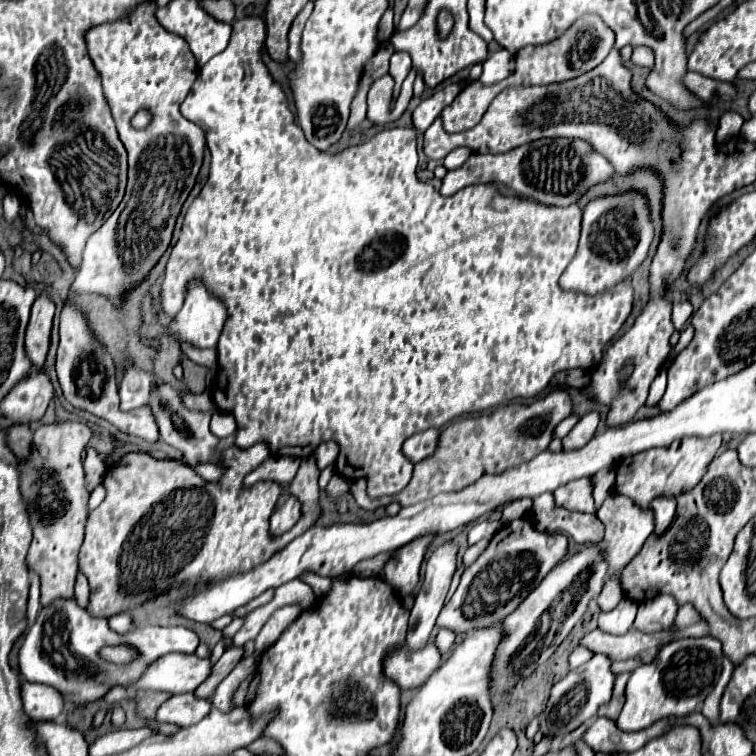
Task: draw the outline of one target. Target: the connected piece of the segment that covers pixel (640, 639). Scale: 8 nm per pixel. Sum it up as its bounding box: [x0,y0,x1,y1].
[578,622,708,662]

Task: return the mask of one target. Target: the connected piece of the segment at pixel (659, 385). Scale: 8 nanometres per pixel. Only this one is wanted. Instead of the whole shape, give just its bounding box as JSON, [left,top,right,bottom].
[648,368,666,406]

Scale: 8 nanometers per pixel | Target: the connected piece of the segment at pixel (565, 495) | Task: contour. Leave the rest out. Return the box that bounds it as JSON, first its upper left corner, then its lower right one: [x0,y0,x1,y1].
[554,478,594,514]

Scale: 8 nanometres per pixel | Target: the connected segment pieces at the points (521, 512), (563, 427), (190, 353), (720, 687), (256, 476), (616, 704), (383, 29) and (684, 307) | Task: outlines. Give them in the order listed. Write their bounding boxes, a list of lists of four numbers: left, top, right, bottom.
[[502,498,532,524],[554,416,580,440],[180,346,218,368],[702,656,734,722],[244,456,300,488],[598,674,630,720],[378,10,394,40],[672,300,692,330]]

